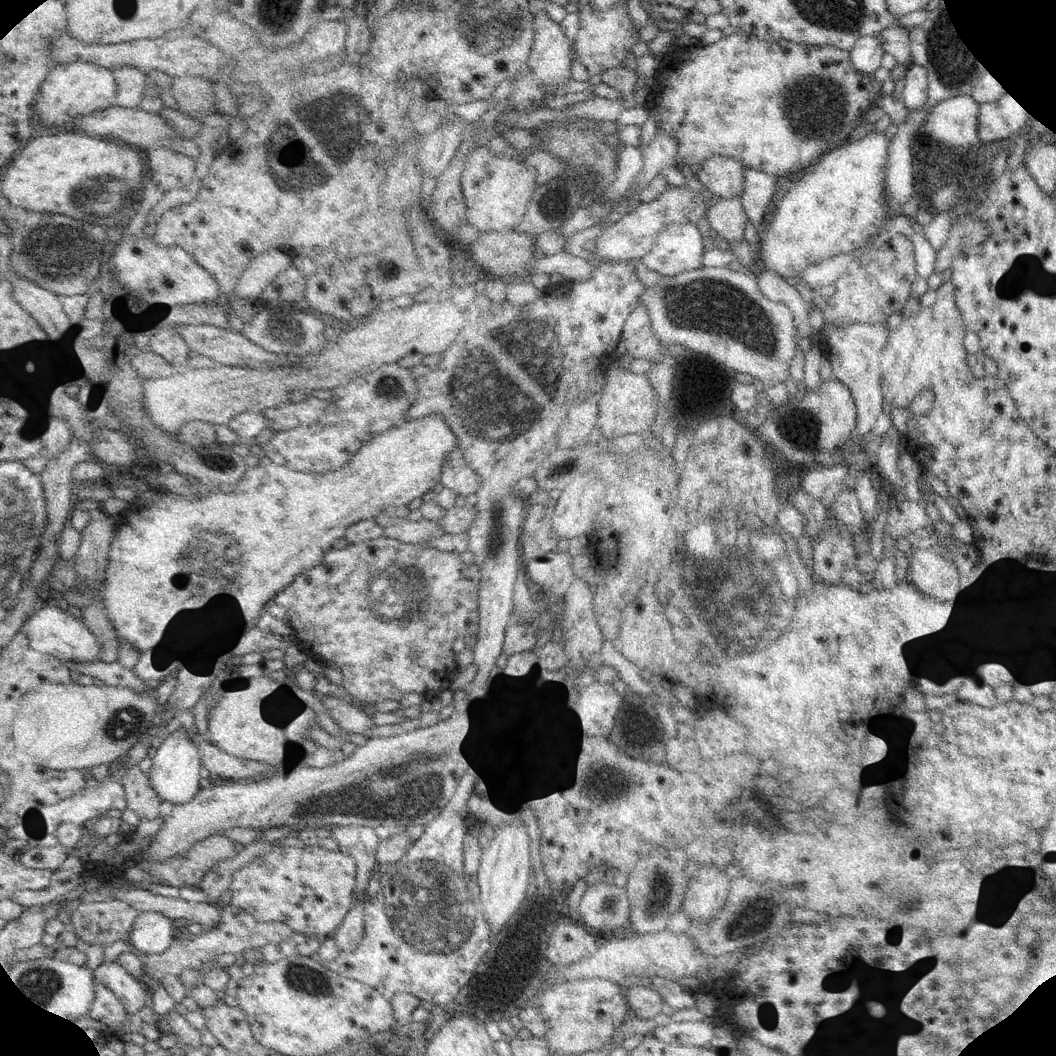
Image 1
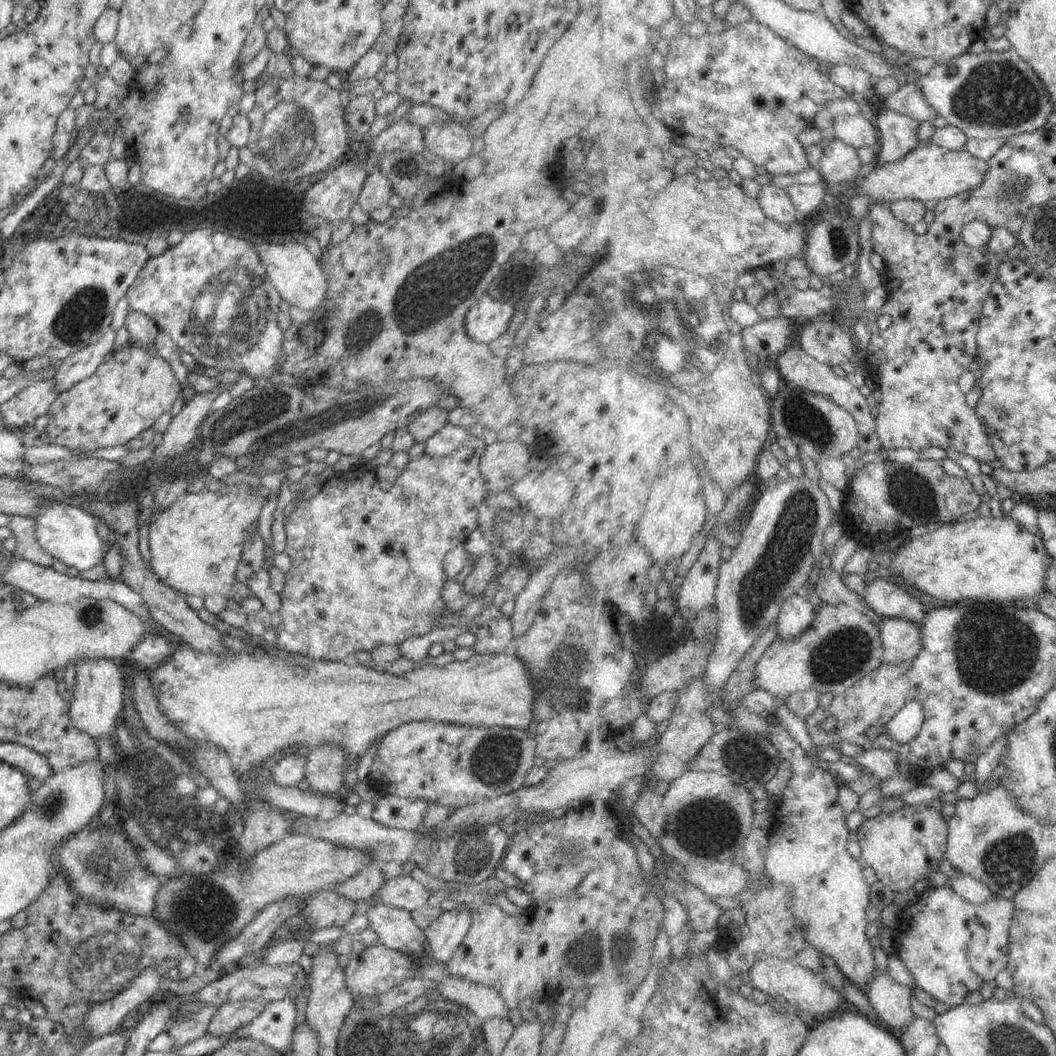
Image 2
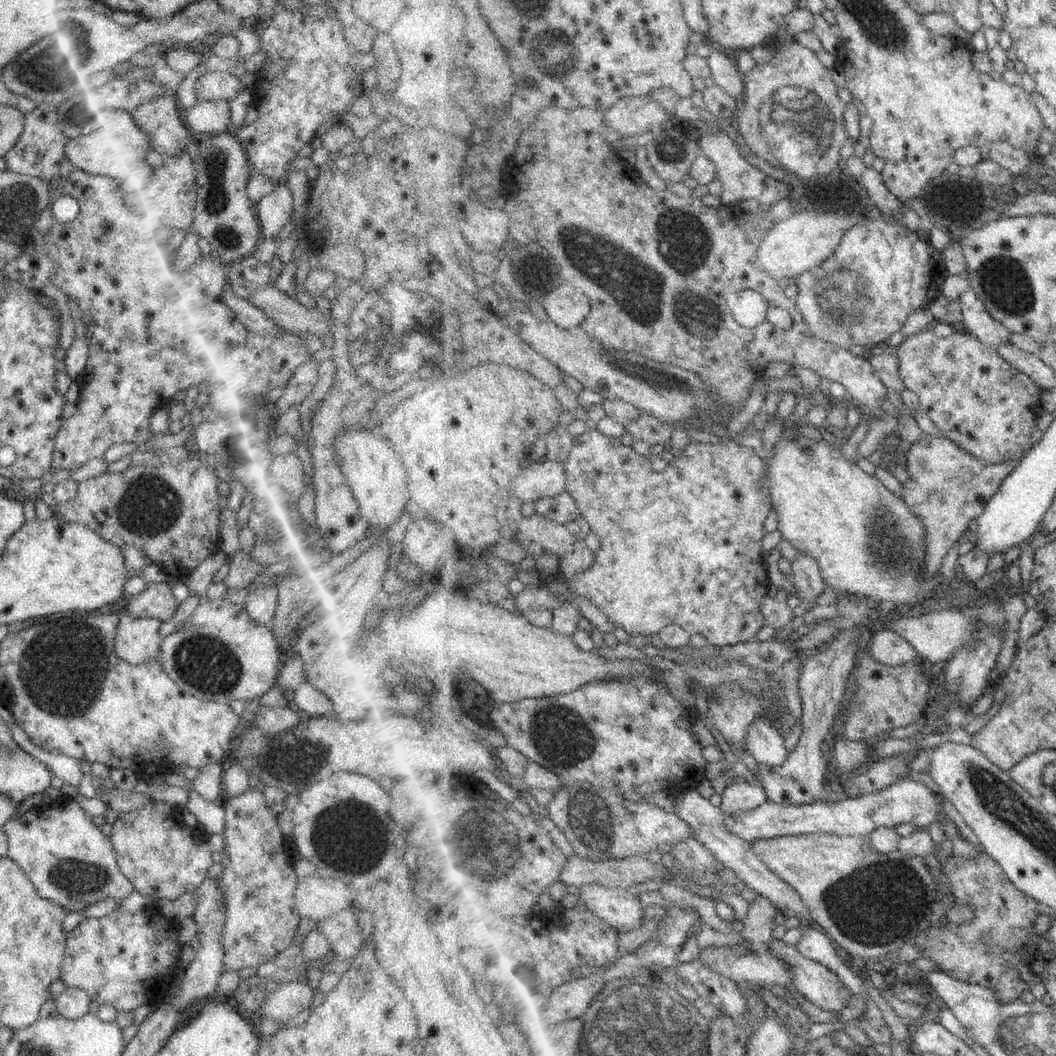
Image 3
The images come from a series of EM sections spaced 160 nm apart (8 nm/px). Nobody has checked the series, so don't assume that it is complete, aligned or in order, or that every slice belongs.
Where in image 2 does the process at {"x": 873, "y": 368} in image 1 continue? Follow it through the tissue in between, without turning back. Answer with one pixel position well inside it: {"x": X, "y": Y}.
{"x": 796, "y": 368}

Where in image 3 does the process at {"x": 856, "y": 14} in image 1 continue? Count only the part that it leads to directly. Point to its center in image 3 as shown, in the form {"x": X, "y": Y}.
{"x": 19, "y": 775}

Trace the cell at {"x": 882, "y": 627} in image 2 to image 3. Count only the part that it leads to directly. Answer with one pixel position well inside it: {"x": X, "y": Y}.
{"x": 139, "y": 641}

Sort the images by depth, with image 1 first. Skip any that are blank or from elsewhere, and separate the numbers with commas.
1, 2, 3

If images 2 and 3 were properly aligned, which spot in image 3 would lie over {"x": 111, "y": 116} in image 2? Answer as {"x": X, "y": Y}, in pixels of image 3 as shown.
{"x": 987, "y": 105}

